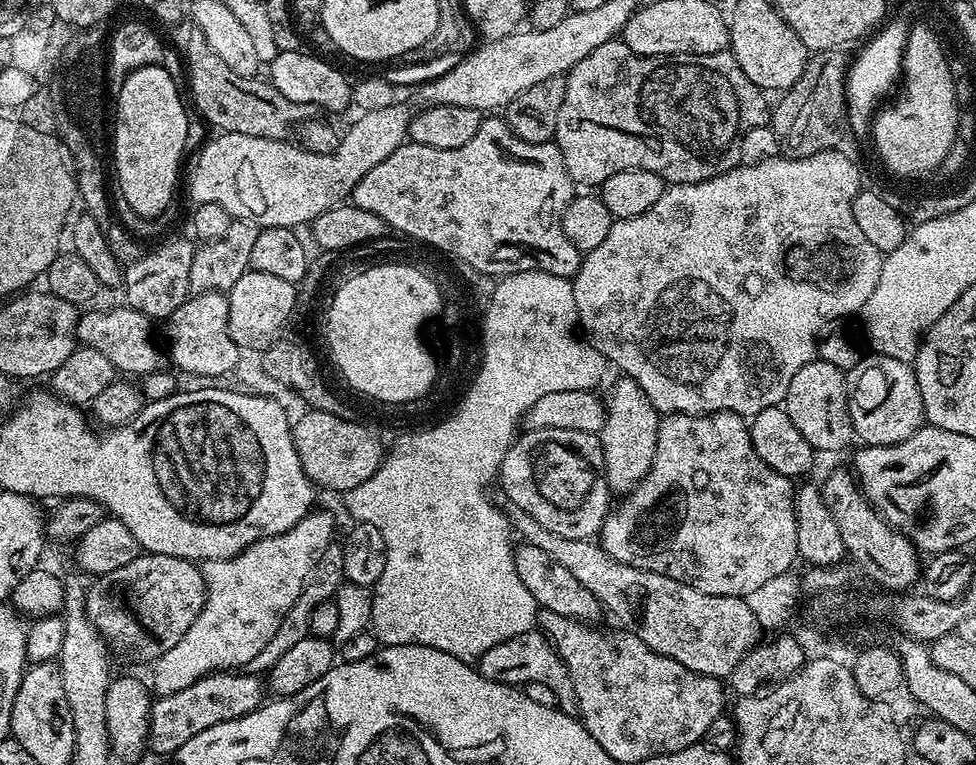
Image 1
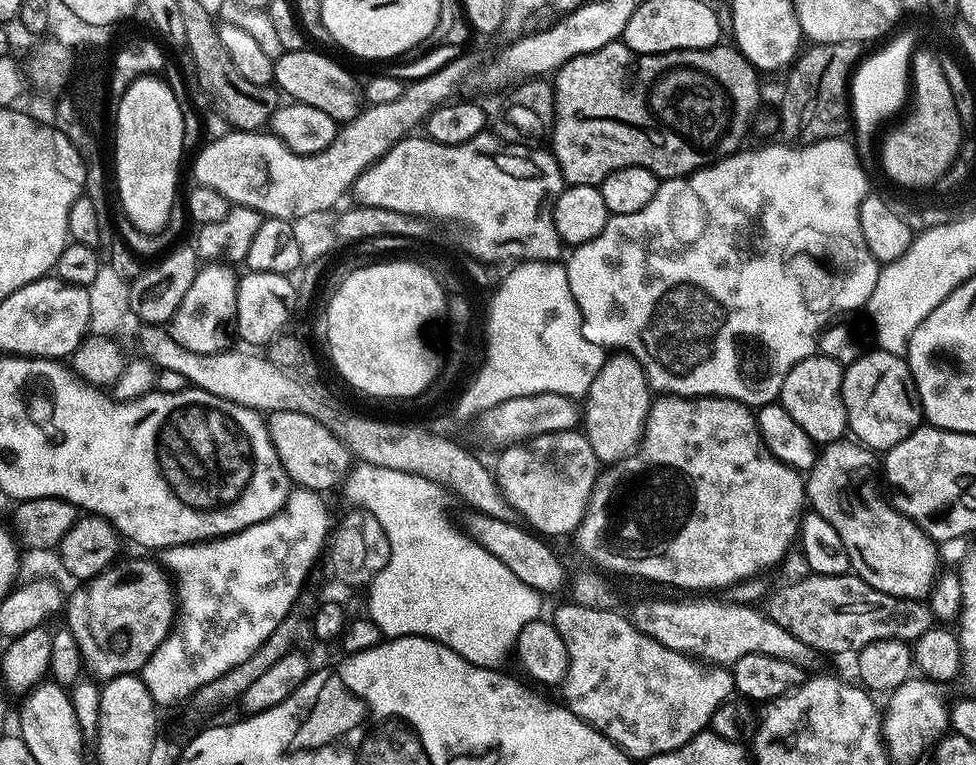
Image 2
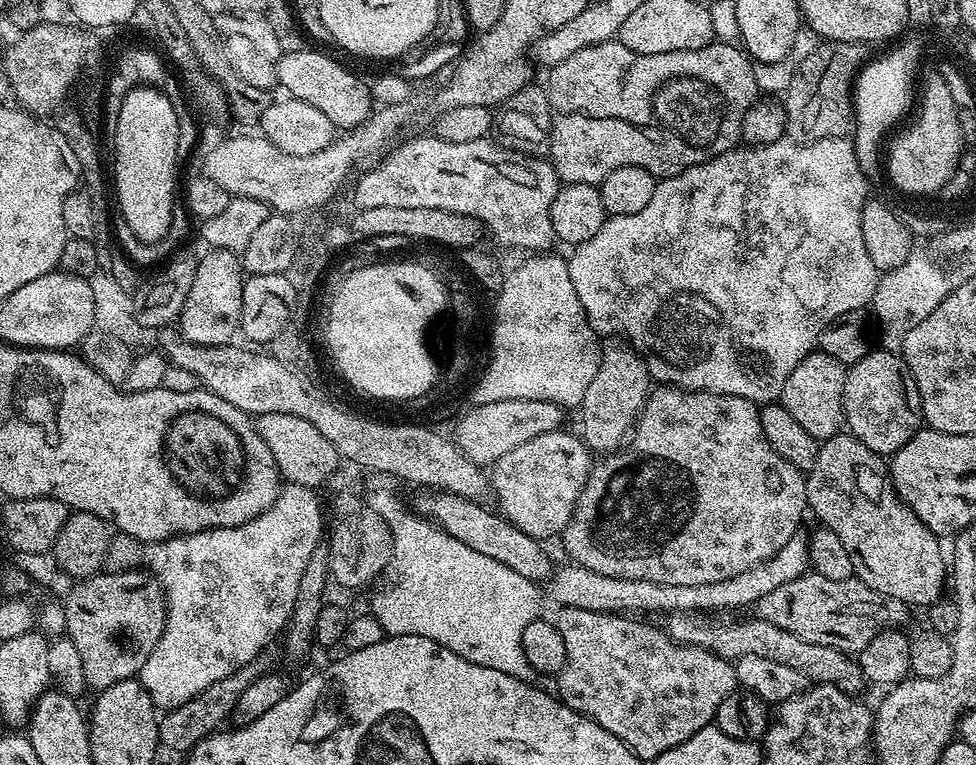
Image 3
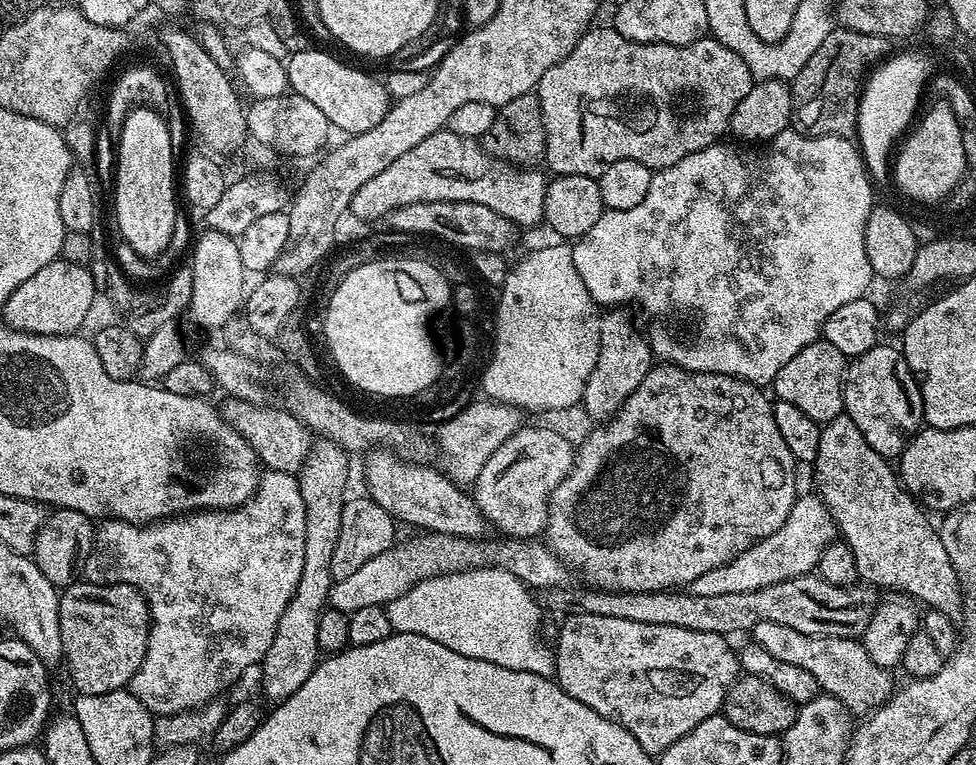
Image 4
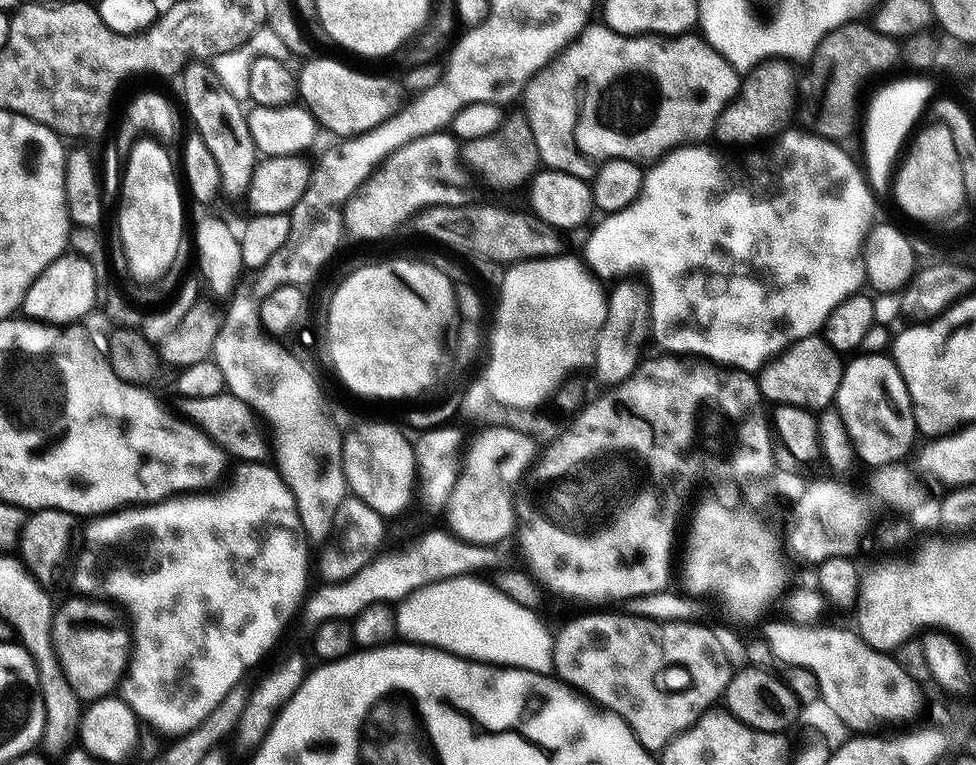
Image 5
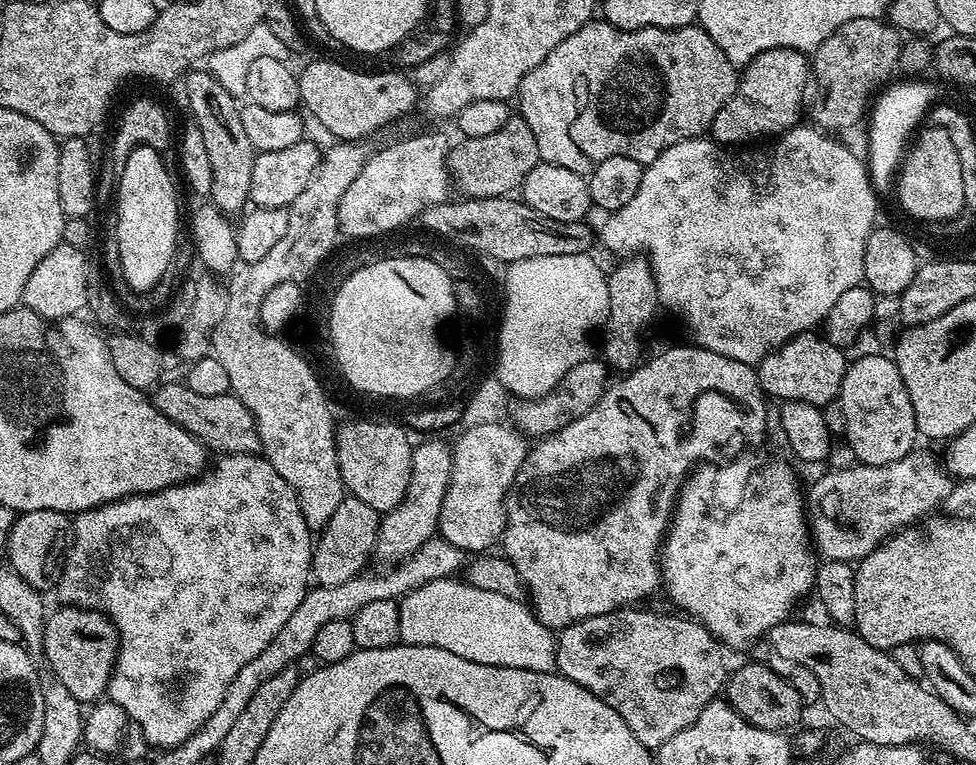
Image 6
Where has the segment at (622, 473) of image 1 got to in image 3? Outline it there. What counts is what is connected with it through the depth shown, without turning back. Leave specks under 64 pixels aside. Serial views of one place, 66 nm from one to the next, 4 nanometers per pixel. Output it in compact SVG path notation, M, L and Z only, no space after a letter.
M632 346L612 348L600 357L600 369L594 374L594 382L586 386L584 403L584 432L582 439L589 449L596 454L612 454L615 448L623 449L626 441L633 435L641 413L644 411L644 402L650 395L650 377L648 362Z

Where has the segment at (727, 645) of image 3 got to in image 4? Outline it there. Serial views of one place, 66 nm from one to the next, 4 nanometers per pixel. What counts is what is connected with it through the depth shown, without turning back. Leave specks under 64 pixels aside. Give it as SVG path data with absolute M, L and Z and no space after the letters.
M773 620L756 621L756 625L750 630L750 636L758 646L762 646L762 650L774 654L774 658L781 662L790 662L794 666L802 666L802 670L810 670L810 674L818 678L821 689L842 702L849 713L872 714L879 705L889 703L888 687L892 684L893 673L876 664L859 639L846 636L811 636L798 630L790 630L790 626L778 626L778 622Z

